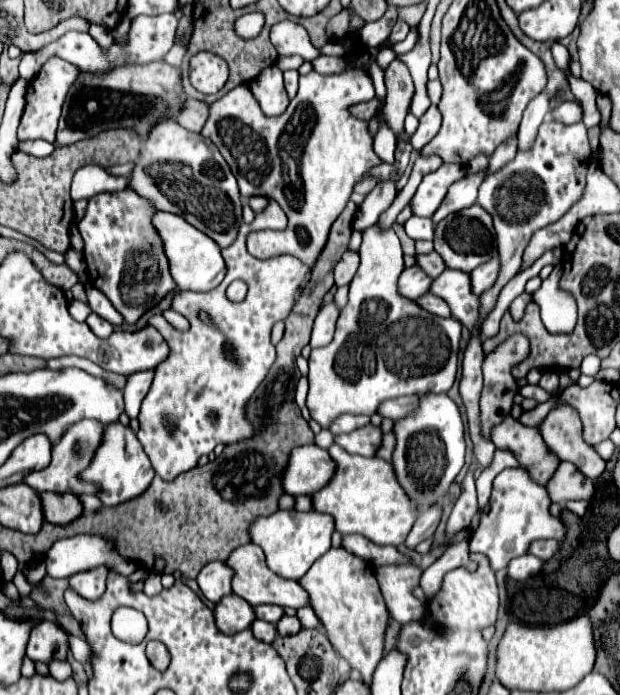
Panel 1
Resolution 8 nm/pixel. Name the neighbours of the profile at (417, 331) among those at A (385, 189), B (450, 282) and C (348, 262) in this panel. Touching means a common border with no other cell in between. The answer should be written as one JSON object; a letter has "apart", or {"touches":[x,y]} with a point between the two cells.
{"A":{"touches":[370,225]},"B":{"touches":[457,319]},"C":{"touches":[358,267]}}

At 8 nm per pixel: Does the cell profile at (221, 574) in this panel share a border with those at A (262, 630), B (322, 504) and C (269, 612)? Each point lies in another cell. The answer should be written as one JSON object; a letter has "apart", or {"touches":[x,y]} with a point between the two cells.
{"A":"apart","B":"apart","C":"apart"}

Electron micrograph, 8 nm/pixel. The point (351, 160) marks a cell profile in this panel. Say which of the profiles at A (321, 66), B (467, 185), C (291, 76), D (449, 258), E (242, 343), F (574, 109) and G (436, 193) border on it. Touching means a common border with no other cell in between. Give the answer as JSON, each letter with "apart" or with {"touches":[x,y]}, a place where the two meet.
{"A":{"touches":[333,73]},"B":"apart","C":{"touches":[297,88]},"D":"apart","E":{"touches":[274,230]},"F":"apart","G":"apart"}

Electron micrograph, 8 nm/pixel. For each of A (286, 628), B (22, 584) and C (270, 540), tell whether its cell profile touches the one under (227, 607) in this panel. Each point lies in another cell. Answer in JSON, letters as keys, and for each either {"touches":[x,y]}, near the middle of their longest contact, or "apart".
{"A":"apart","B":"apart","C":"apart"}

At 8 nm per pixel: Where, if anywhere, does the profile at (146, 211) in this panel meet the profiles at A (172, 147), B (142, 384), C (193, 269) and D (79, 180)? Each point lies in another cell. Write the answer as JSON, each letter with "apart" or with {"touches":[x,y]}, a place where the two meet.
{"A":{"touches":[142,197]},"B":"apart","C":{"touches":[163,251]},"D":{"touches":[106,191]}}

